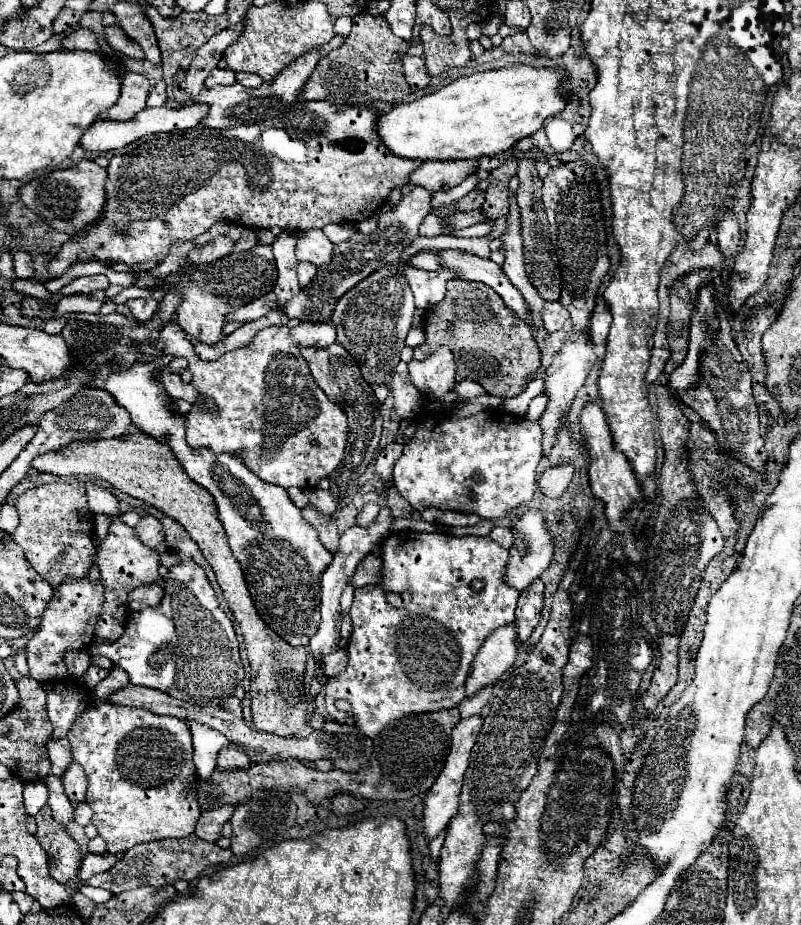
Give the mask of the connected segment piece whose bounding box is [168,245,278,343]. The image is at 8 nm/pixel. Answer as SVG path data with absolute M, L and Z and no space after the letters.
M256 245L246 253L228 255L202 269L190 271L186 263L180 263L180 267L180 273L168 277L170 287L182 293L182 305L178 305L176 309L178 325L182 325L182 329L186 329L188 335L202 343L216 343L222 337L222 317L230 313L230 309L270 293L278 277L272 245Z

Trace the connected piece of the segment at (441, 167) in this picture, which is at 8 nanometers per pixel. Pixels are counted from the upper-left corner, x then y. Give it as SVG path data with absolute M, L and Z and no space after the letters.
M426 161L408 177L408 185L420 185L430 193L446 191L462 183L474 167L476 161Z

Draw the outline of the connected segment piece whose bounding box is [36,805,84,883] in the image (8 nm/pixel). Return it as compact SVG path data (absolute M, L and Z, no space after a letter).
M44 805L40 809L40 813L36 815L36 839L50 857L48 871L50 871L52 879L56 879L58 883L66 883L70 879L76 879L78 883L84 883L78 877L80 847L66 833L66 829L54 821L48 805Z

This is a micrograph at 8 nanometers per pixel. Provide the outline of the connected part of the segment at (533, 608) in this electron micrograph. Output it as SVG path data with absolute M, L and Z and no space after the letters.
M540 579L528 585L520 593L518 607L516 607L516 641L518 643L524 643L534 631L534 627L538 625L542 599L544 599L544 583Z

